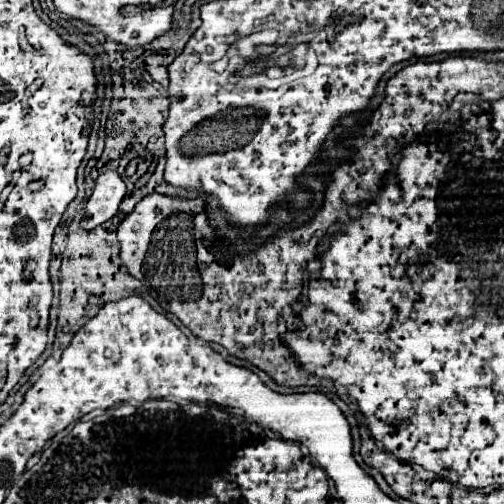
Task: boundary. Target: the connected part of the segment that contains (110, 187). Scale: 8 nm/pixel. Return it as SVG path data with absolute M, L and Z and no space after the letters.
M103 172L97 178L95 190L85 204L85 216L81 220L83 230L93 230L113 218L125 196L125 184L117 172Z

